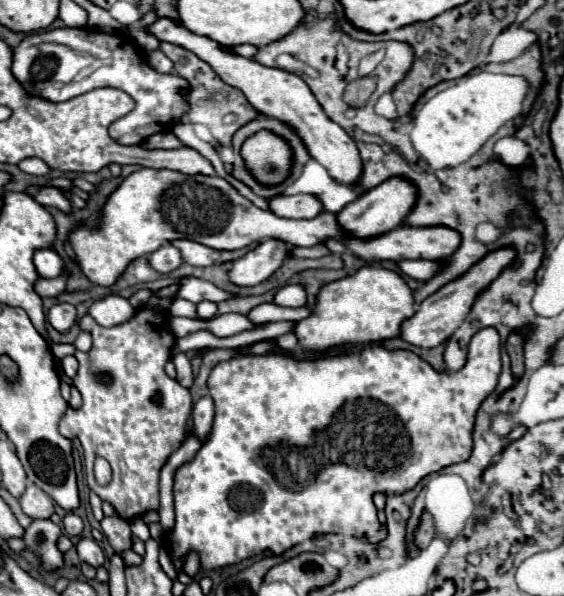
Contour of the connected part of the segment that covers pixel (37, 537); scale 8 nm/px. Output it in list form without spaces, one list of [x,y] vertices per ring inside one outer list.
[[[32,520],[30,528],[26,528],[24,542],[30,550],[34,550],[46,570],[56,570],[62,566],[62,552],[56,548],[56,540],[62,534],[60,526],[50,520]]]

